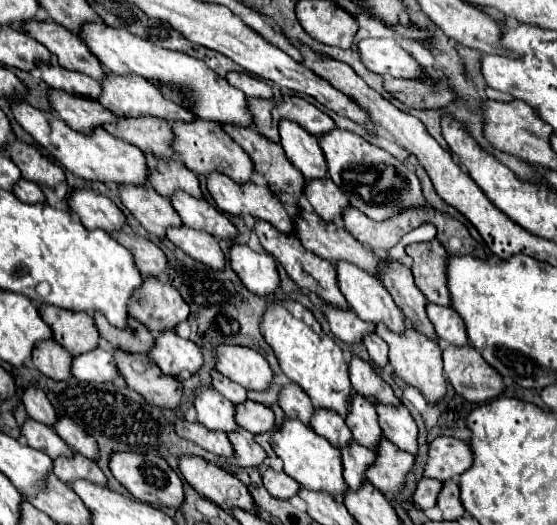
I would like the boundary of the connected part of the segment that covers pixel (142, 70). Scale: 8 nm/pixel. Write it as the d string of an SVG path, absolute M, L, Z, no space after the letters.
M87 22L81 26L79 38L83 44L93 52L93 56L109 70L117 70L119 74L135 72L141 74L143 78L155 78L163 86L171 86L177 90L187 90L189 102L191 102L191 112L199 118L221 122L221 124L237 124L237 126L253 126L253 116L247 110L245 94L241 90L235 90L225 82L225 78L219 78L205 66L205 62L187 56L183 52L173 52L159 48L151 44L149 40L131 34L125 28L113 28L107 26L105 22Z

